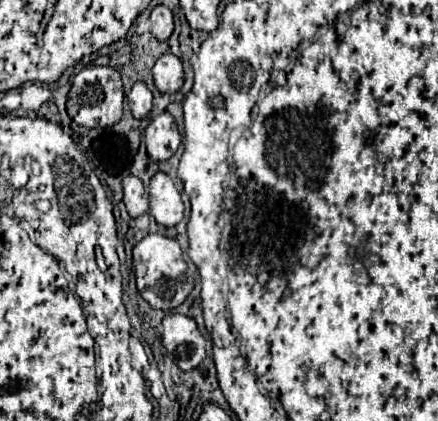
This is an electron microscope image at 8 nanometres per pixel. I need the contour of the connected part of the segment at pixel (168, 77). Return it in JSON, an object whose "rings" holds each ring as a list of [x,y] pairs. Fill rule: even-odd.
{"rings":[[[163,54],[153,70],[153,80],[155,80],[155,86],[161,94],[171,94],[171,92],[177,92],[181,86],[183,86],[183,66],[181,66],[181,60],[173,54]]]}

